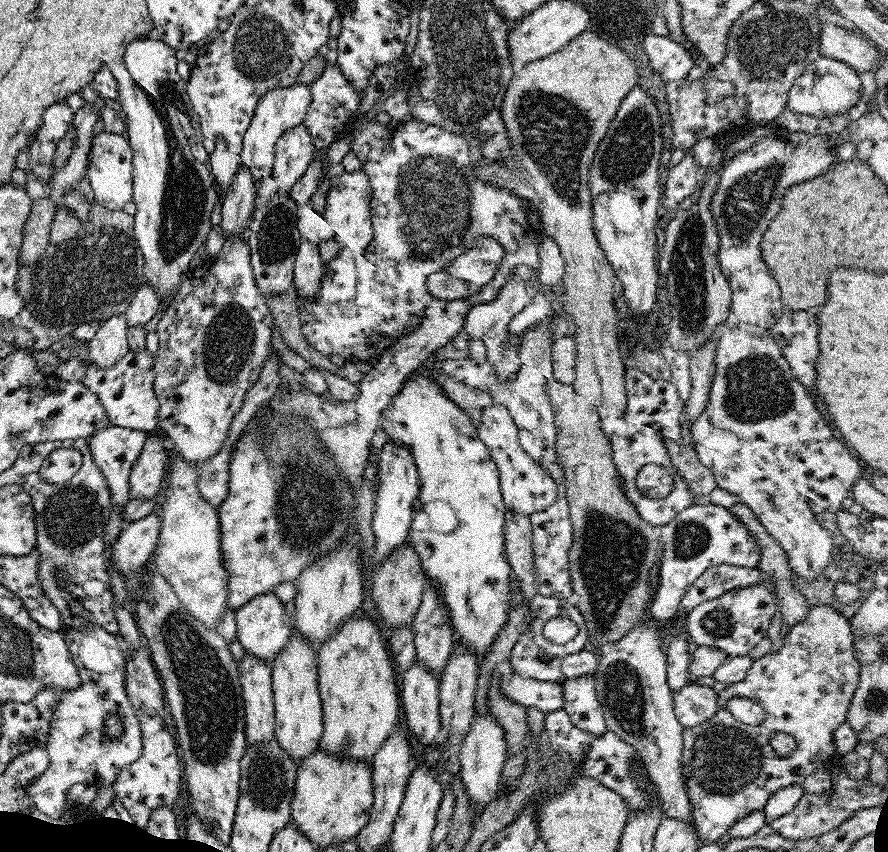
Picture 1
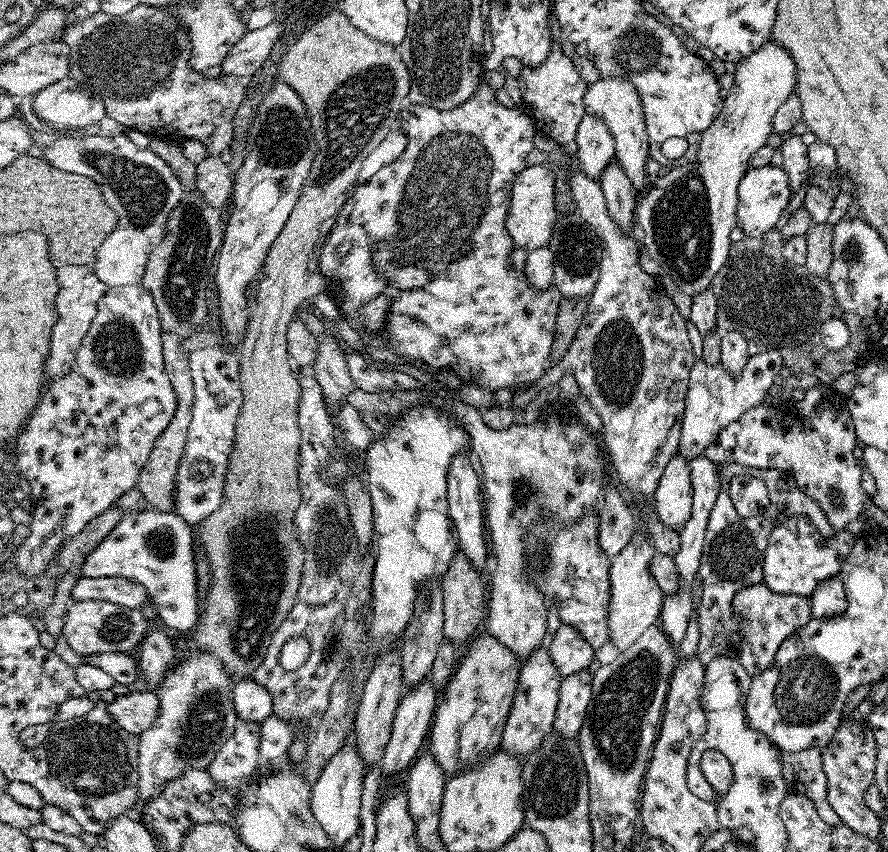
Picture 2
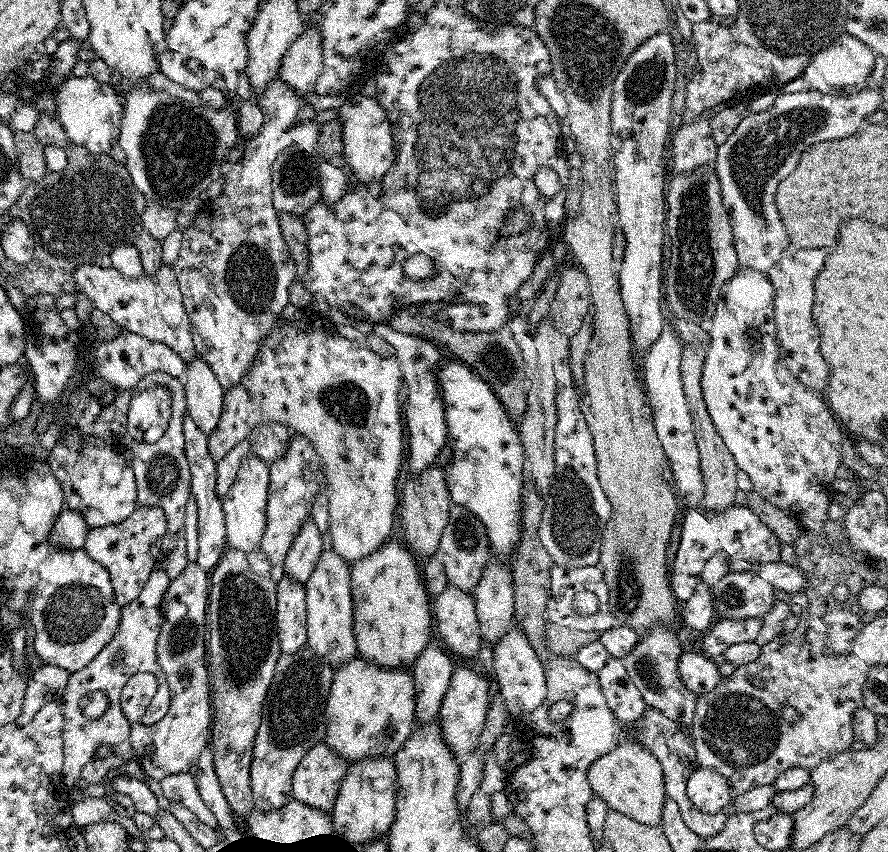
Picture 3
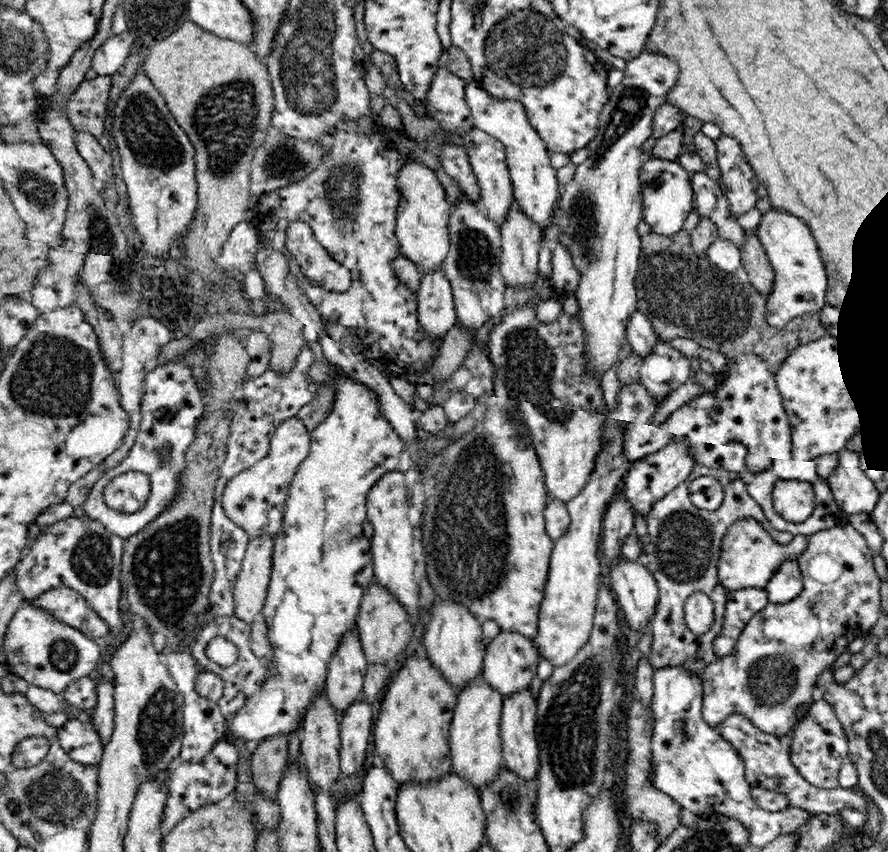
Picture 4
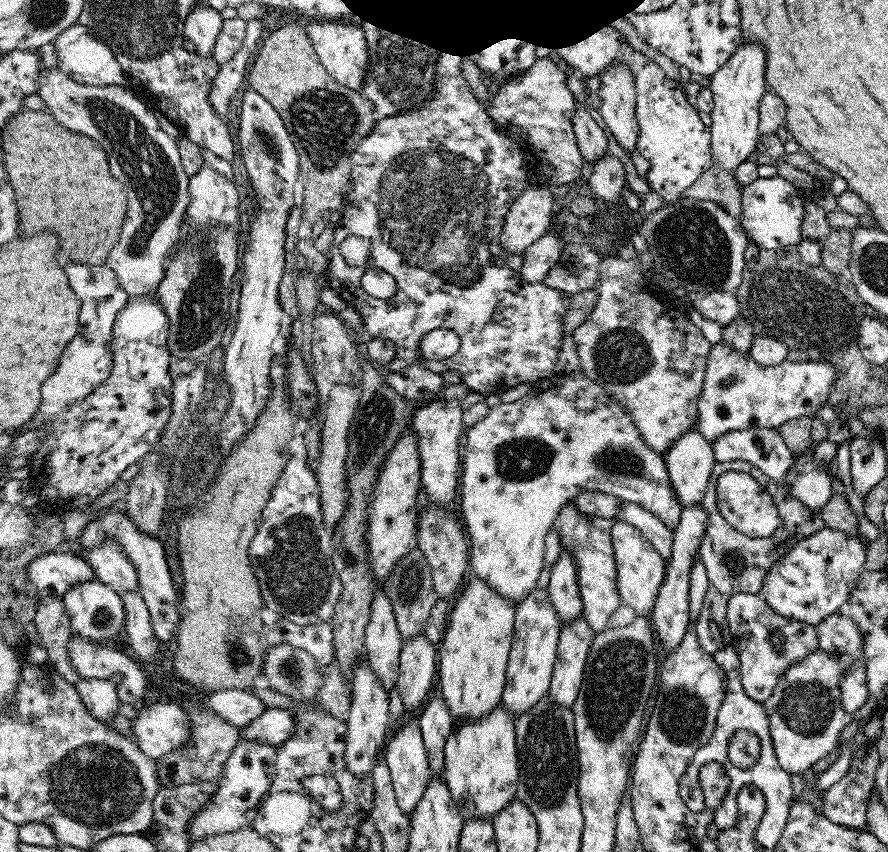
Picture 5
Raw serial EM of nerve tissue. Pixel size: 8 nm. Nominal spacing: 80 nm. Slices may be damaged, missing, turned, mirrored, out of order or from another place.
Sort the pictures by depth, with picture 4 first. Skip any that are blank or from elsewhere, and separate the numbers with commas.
4, 1, 2, 3, 5

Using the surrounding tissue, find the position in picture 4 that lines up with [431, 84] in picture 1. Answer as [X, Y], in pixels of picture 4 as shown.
[343, 74]

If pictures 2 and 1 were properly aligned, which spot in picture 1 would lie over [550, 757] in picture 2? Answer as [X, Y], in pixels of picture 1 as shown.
[273, 746]

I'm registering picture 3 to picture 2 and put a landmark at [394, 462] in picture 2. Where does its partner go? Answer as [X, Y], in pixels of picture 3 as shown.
[498, 420]

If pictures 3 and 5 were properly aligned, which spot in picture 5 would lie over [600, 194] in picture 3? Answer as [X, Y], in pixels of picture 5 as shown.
[301, 250]

